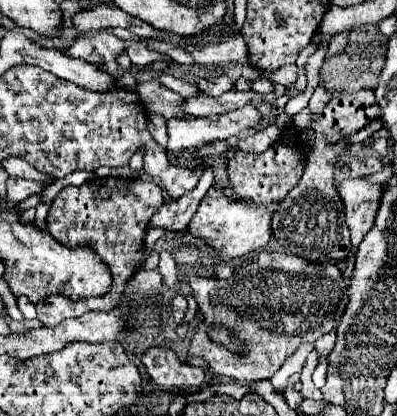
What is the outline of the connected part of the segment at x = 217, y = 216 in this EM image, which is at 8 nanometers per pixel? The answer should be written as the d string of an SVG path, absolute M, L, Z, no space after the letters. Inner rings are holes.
M210 187L202 203L198 205L196 215L192 217L188 229L196 237L196 243L208 243L214 251L218 251L224 259L238 259L252 251L258 251L264 247L270 239L270 213L264 207L250 207L250 203L234 201L226 197L220 189Z

